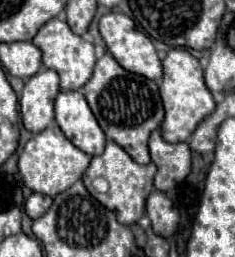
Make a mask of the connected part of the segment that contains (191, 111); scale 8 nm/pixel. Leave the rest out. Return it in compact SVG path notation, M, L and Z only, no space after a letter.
M171 49L163 59L163 81L159 85L159 93L165 107L161 135L169 143L187 141L195 131L195 127L199 125L199 121L203 121L215 109L211 91L205 87L203 81L203 69L187 49Z

